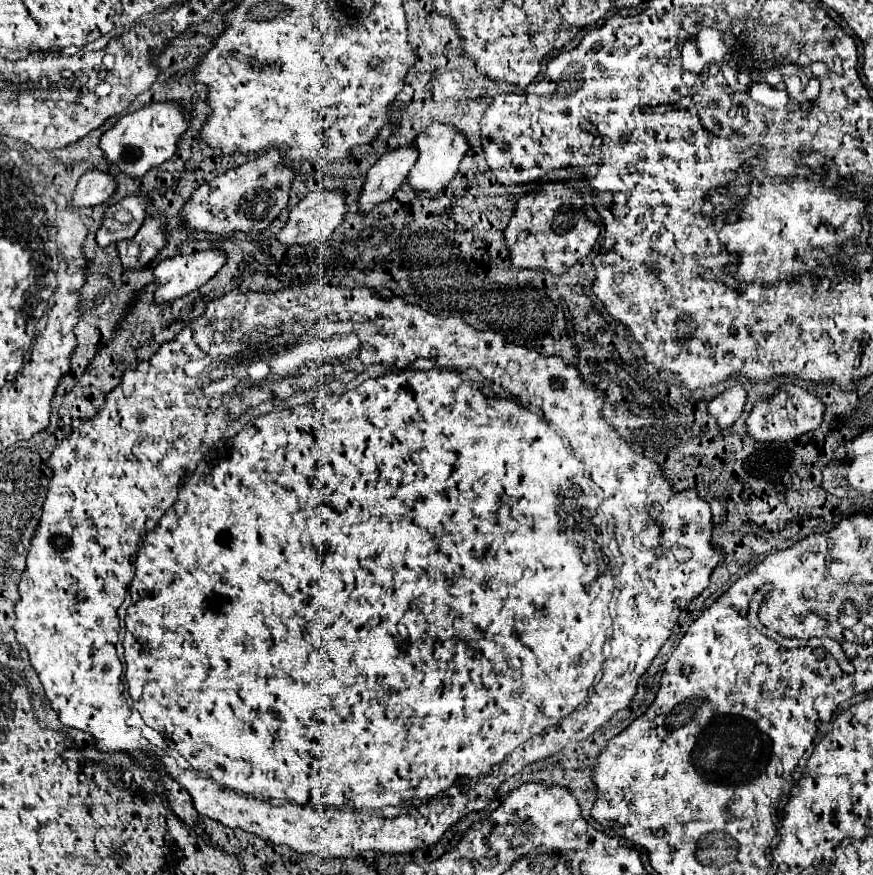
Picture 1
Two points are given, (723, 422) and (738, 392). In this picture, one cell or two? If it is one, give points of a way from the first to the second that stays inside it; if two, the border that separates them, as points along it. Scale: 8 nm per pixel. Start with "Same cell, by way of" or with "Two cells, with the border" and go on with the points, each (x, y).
Same cell, by way of (726, 419)

